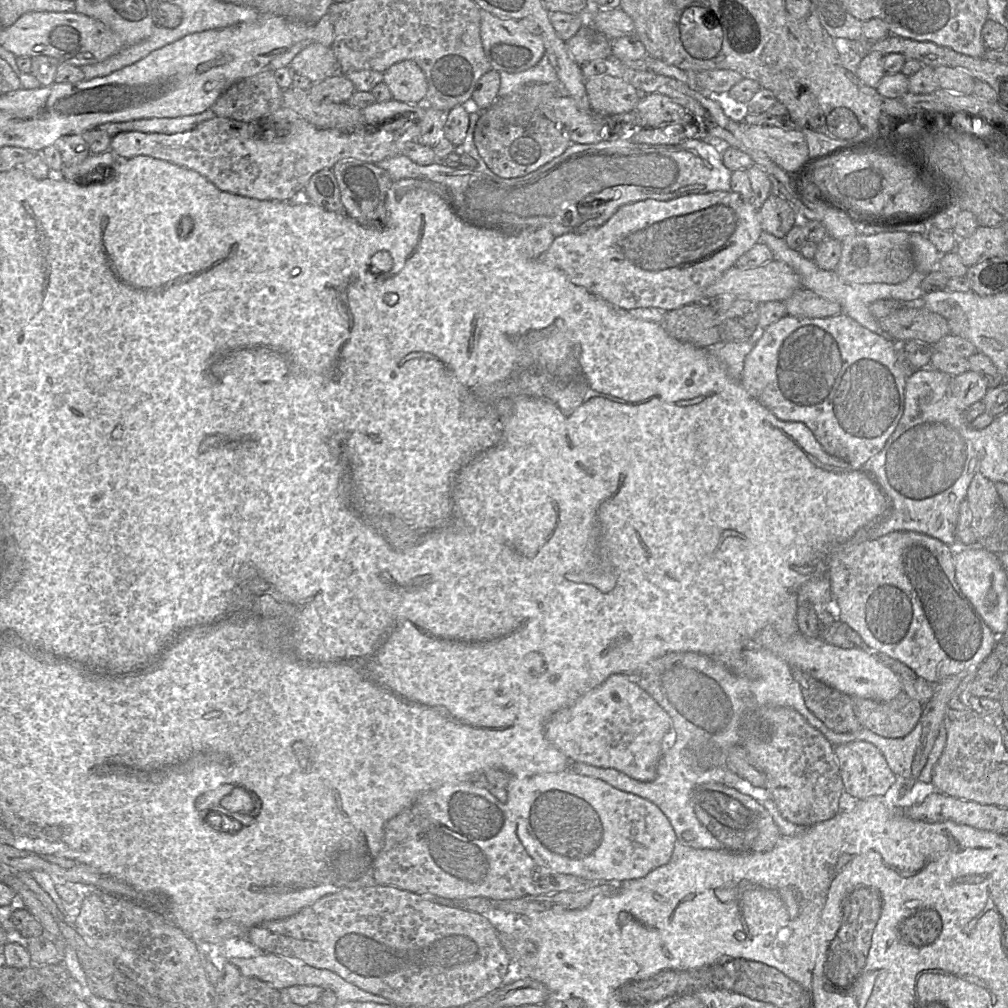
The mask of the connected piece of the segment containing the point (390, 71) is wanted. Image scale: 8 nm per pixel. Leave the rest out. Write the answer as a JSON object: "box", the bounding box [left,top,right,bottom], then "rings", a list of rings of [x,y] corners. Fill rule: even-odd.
{"box":[383,60,428,105],"rings":[[[412,60],[398,62],[383,72],[383,82],[388,86],[392,99],[408,104],[422,105],[428,90],[428,84],[422,69]]]}

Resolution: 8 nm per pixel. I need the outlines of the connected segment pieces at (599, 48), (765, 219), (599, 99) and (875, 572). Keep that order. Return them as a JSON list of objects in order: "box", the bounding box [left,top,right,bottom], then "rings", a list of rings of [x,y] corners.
[{"box":[566,24,612,66],"rings":[[[585,24],[566,41],[566,46],[572,59],[580,66],[612,56],[612,40],[595,30],[590,24]]]},{"box":[759,193,798,239],"rings":[[[771,193],[759,209],[759,220],[764,232],[782,239],[798,223],[798,216],[784,198]]]},{"box":[585,74,642,116],"rings":[[[603,74],[585,79],[593,112],[603,116],[635,110],[642,94],[622,77]]]},{"box":[828,531,998,683],"rings":[[[894,531],[891,533],[888,533],[884,536],[881,536],[876,539],[868,540],[865,541],[857,546],[854,546],[852,549],[848,549],[848,552],[845,552],[842,556],[840,556],[839,560],[834,560],[828,570],[828,578],[830,580],[830,589],[831,593],[833,596],[834,601],[836,602],[838,608],[839,608],[839,614],[838,614],[838,620],[841,622],[847,624],[850,628],[852,628],[863,640],[865,645],[867,646],[868,649],[875,653],[881,653],[884,655],[887,655],[891,658],[894,658],[896,660],[899,660],[900,662],[904,663],[906,666],[911,668],[917,676],[923,678],[929,683],[940,683],[942,680],[945,678],[958,674],[964,670],[967,670],[970,667],[979,667],[982,662],[986,660],[986,658],[992,653],[994,650],[995,644],[998,641],[997,635],[987,626],[987,624],[984,622],[980,614],[977,612],[976,608],[972,605],[972,603],[965,597],[965,595],[961,592],[957,582],[956,582],[956,577],[955,577],[955,564],[953,560],[953,553],[951,548],[943,543],[942,541],[914,531]]]}]

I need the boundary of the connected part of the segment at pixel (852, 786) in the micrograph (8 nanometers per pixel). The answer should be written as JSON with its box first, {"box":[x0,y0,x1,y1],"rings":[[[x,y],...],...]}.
{"box":[834,743,896,800],"rings":[[[871,743],[834,746],[844,791],[859,800],[881,797],[896,781],[882,753]]]}

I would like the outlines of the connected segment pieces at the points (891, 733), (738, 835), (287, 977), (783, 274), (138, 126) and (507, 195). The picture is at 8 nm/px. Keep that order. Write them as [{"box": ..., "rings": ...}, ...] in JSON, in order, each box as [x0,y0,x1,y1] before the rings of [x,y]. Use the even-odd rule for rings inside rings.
[{"box":[851,691,924,738],"rings":[[[904,691],[887,702],[860,697],[851,697],[851,701],[862,727],[886,738],[901,738],[910,733],[924,706]]]},{"box":[692,783,782,853],"rings":[[[704,783],[695,787],[692,803],[698,820],[722,844],[733,853],[759,853],[774,848],[782,836],[771,814],[748,795],[721,783]]]},{"box":[229,953,393,1004],"rings":[[[272,953],[251,958],[231,958],[229,961],[239,969],[242,976],[258,978],[266,983],[269,983],[278,990],[288,989],[296,985],[319,986],[323,989],[330,989],[334,991],[338,998],[338,1004],[343,1004],[345,1002],[375,1002],[378,1004],[393,1004],[389,999],[364,991],[347,982],[338,974],[330,970],[310,966],[296,958]]]},{"box":[704,260,801,304],"rings":[[[771,260],[762,266],[750,269],[731,267],[704,291],[704,299],[728,295],[760,304],[768,301],[784,302],[801,288],[798,275],[784,262]]]},{"box":[99,109,216,138],"rings":[[[207,109],[200,114],[177,118],[148,118],[121,123],[106,123],[99,129],[111,138],[121,132],[139,131],[143,133],[175,134],[195,128],[198,124],[216,117],[212,109]]]},{"box":[376,108,731,237],"rings":[[[470,108],[469,127],[463,144],[456,152],[467,154],[476,161],[476,166],[470,168],[464,164],[458,167],[448,167],[443,163],[419,165],[407,156],[386,158],[376,163],[384,169],[393,181],[401,179],[420,179],[439,183],[448,188],[451,194],[455,211],[477,226],[481,227],[529,227],[544,226],[549,229],[554,237],[566,233],[582,234],[606,223],[615,212],[623,205],[638,201],[653,199],[666,201],[689,194],[704,194],[715,191],[731,191],[731,171],[723,164],[721,146],[713,140],[695,137],[685,139],[677,144],[638,144],[629,140],[608,140],[595,144],[581,144],[572,142],[567,149],[552,161],[537,170],[517,178],[502,178],[493,173],[481,156],[474,143],[474,130],[481,112]],[[608,201],[612,211],[602,219],[586,218],[578,212],[581,204],[598,204]]]}]

